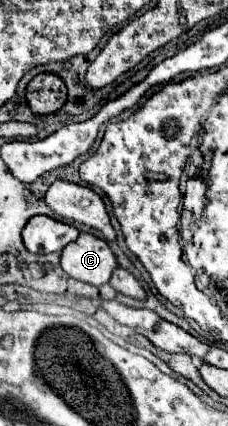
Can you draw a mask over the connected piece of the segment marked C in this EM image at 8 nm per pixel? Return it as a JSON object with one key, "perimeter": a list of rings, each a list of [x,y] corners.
{"perimeter":[[[80,234],[62,250],[60,266],[74,280],[102,286],[110,280],[118,264],[116,256],[104,240],[92,234]]]}

